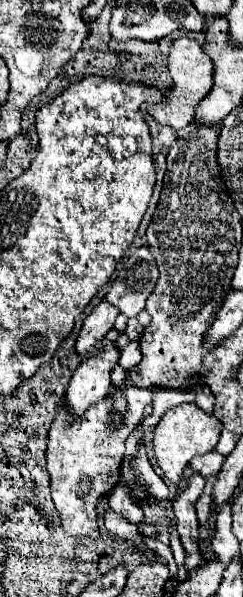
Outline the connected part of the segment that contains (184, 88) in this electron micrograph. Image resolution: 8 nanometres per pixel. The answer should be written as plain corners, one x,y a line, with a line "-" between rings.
182,37
170,47
170,75
174,79
174,89
172,89
172,101
168,103
168,111
152,113
152,117
162,125
170,125
176,131
180,131
194,121
196,105
210,93
214,85
214,65
212,59
202,51
202,45
198,41

